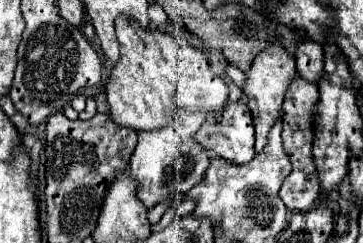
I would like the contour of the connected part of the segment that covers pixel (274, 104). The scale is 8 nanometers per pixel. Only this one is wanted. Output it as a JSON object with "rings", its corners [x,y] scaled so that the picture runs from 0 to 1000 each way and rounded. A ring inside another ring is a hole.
{"rings":[[[758,189],[725,206],[702,247],[691,288],[680,296],[680,346],[669,387],[686,403],[686,453],[697,469],[697,510],[702,510],[702,634],[719,634],[736,584],[736,551],[752,527],[752,510],[774,486],[780,461],[780,420],[785,420],[785,379],[802,354],[802,337],[818,321],[818,272],[813,239],[791,222],[791,206],[769,206]]]}

